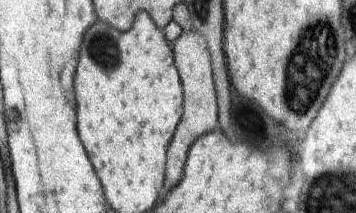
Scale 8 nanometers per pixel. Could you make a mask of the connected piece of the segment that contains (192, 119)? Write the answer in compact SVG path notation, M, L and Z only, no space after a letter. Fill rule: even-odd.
M198 31L183 32L171 47L173 61L179 74L183 90L183 113L174 131L167 150L164 192L168 192L180 182L184 165L192 143L202 135L220 129L217 92L213 79L212 59L205 36Z

